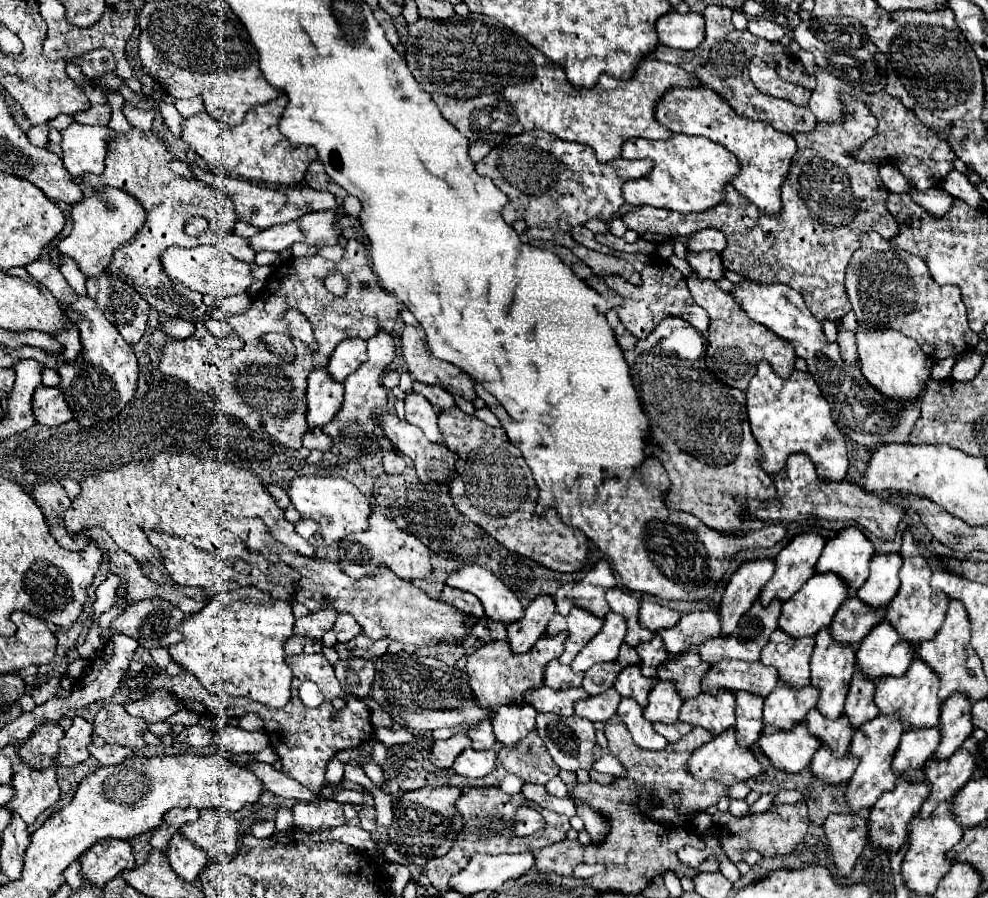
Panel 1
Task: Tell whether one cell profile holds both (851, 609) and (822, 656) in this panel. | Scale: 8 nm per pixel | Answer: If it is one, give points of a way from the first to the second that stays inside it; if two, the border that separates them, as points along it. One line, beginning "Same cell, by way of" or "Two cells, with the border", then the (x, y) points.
Two cells, with the border (828, 628), (831, 637), (833, 637), (833, 639), (837, 641), (837, 643), (842, 643), (843, 645), (850, 645), (855, 647)

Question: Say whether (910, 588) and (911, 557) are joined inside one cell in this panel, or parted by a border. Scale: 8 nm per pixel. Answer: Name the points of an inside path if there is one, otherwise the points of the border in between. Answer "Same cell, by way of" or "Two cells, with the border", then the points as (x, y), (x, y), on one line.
Same cell, by way of (908, 574)

